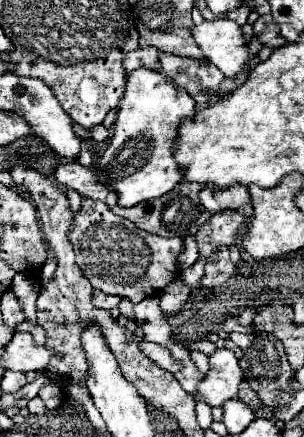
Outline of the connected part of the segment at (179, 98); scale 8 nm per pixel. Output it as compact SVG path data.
M140 68L140 70L128 74L126 90L124 90L120 106L116 110L118 118L116 118L114 128L112 128L114 130L112 138L108 142L108 148L98 156L96 172L94 172L96 180L100 180L100 184L112 188L118 194L120 206L136 206L144 200L160 198L180 182L180 170L172 158L172 146L174 146L174 138L176 138L180 120L192 118L196 112L194 106L196 106L194 98L184 88L174 86L174 82L168 80L168 76L164 76L160 72Z

